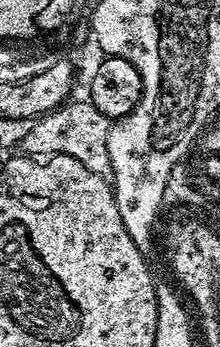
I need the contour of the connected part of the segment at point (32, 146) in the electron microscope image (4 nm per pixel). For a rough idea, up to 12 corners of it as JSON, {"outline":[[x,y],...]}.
{"outline":[[87,98],[30,125],[19,150],[111,180],[110,120]]}

